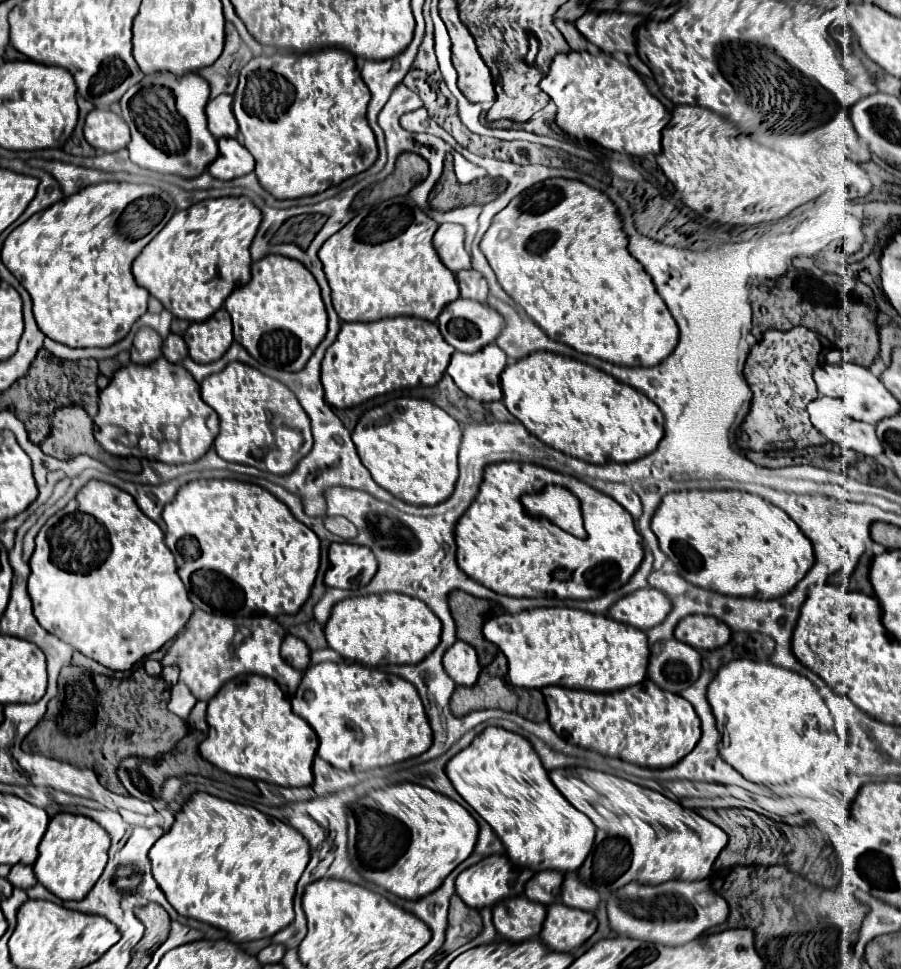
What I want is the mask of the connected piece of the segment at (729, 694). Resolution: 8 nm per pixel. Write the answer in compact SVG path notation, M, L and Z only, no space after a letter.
M729 661L711 681L707 699L721 735L721 757L753 783L781 785L797 779L799 771L809 773L815 757L827 755L839 741L835 719L817 687L807 677L769 661Z

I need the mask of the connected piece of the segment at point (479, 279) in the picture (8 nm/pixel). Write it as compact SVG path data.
M475 269L459 271L457 273L457 283L459 283L459 289L461 289L461 297L463 299L473 299L473 301L479 301L479 303L485 303L487 301L487 295L489 295L487 281Z

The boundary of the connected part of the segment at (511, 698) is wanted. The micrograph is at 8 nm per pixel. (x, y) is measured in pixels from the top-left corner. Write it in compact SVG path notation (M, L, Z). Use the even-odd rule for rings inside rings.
M501 655L495 657L495 661L481 671L479 681L473 687L457 685L457 689L451 697L451 713L455 717L463 717L475 709L503 709L503 711L515 709L517 715L531 719L531 721L547 721L547 717L549 717L545 697L539 689L523 689L523 687L511 685L511 681L507 677L507 663L505 663L505 657L501 657Z

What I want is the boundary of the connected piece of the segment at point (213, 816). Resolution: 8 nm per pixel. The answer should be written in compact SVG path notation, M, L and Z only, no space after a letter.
M193 793L181 813L177 813L173 827L151 847L149 859L157 885L177 913L223 929L231 941L243 943L273 937L293 921L295 885L307 867L309 845L299 831L253 807L231 803L209 793Z

